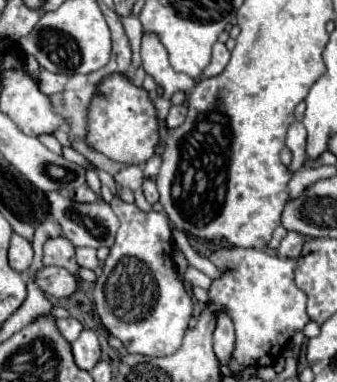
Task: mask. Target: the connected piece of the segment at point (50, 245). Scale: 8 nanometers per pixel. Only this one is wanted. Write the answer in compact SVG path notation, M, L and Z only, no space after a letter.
M65 237L47 239L43 245L43 265L65 267L69 273L77 277L77 263L75 263L75 247L65 241Z

